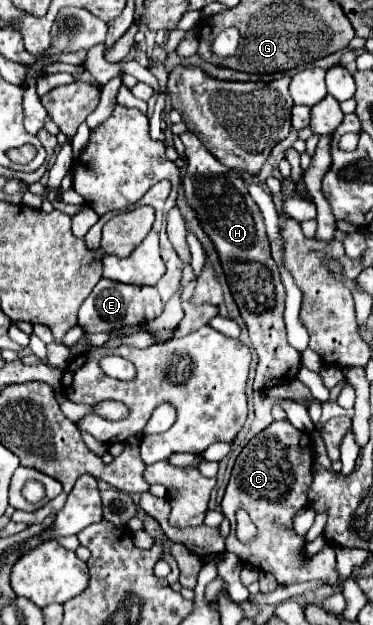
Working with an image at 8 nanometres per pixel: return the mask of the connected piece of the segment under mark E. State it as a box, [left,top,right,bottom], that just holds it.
[79,278,163,332]

